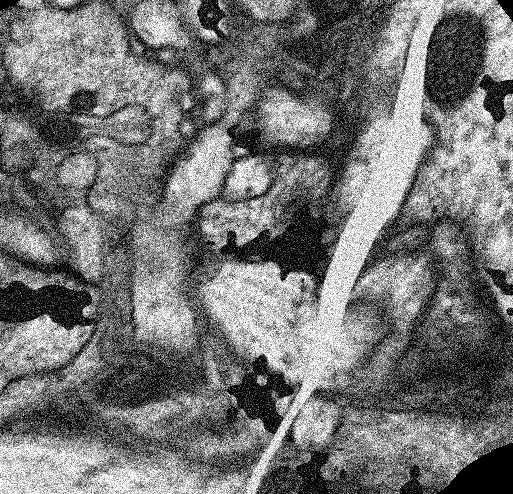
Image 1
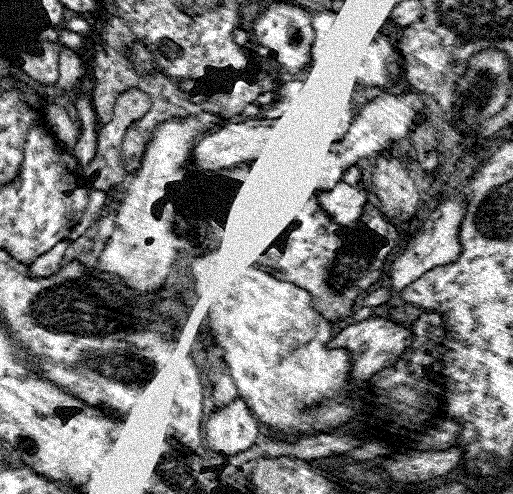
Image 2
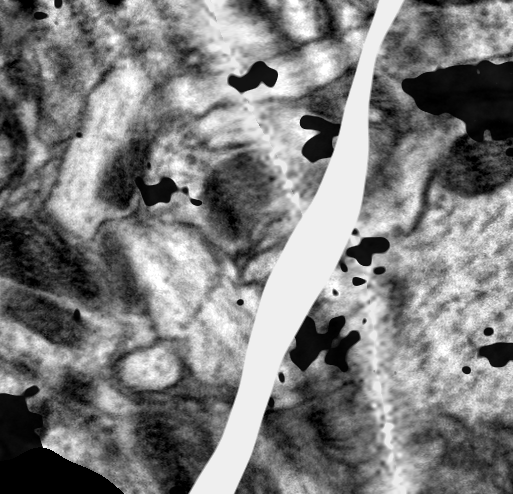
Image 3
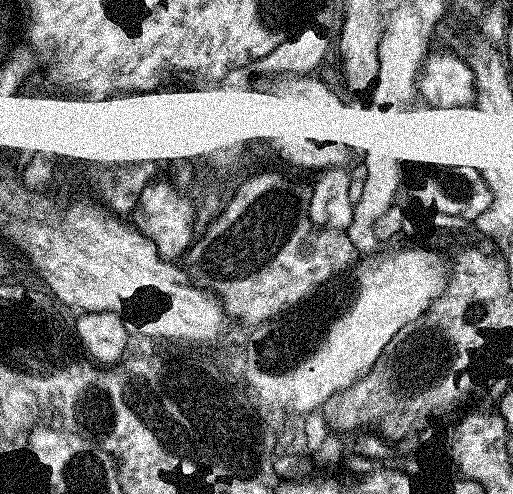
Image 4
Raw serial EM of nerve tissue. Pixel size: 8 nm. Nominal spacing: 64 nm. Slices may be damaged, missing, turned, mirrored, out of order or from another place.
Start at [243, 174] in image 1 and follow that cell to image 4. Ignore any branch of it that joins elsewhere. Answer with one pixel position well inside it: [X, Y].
[330, 208]

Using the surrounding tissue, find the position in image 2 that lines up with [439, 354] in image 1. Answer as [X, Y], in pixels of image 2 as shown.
[358, 418]

